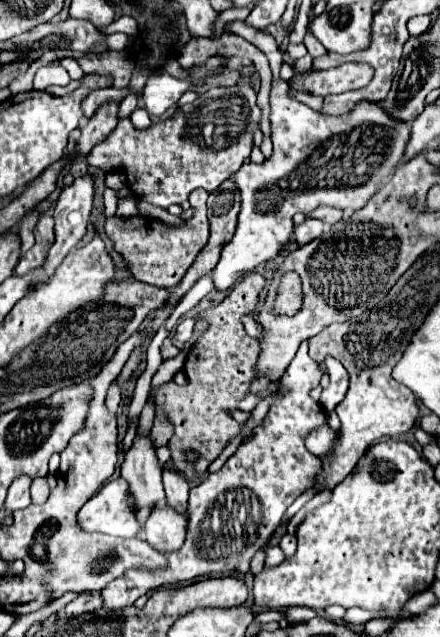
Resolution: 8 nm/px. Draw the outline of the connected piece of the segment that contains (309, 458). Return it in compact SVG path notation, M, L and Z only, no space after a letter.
M304 341L280 379L280 389L286 391L284 399L274 403L256 427L254 437L240 445L238 451L214 475L190 489L190 523L186 543L182 549L168 555L168 569L156 573L130 569L124 577L112 581L100 591L104 611L118 611L132 605L148 589L160 585L174 585L202 575L230 575L234 571L248 571L250 559L262 549L270 535L282 523L286 509L306 489L314 487L320 473L320 457L312 455L304 441L310 431L326 423L326 411L310 397L310 391L320 385L322 369L308 355L308 341Z

